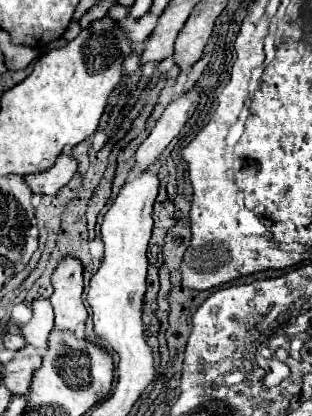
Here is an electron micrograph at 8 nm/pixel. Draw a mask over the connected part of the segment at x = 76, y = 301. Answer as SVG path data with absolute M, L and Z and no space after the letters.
M64 258L52 274L54 294L50 304L56 316L56 328L62 332L76 332L86 322L88 310L82 302L82 264L76 258Z

